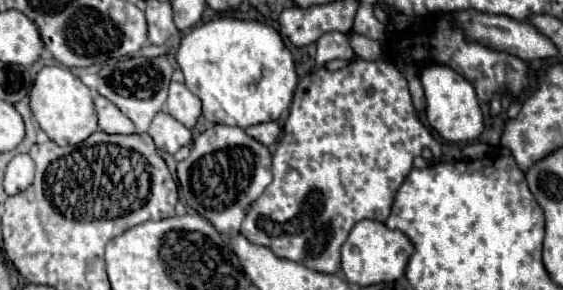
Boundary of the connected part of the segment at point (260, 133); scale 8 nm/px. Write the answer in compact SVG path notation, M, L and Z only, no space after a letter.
M266 122L266 124L250 126L250 128L246 128L246 132L252 138L256 138L258 142L262 142L266 146L272 146L274 142L278 142L278 136L282 134L282 126L278 122Z

